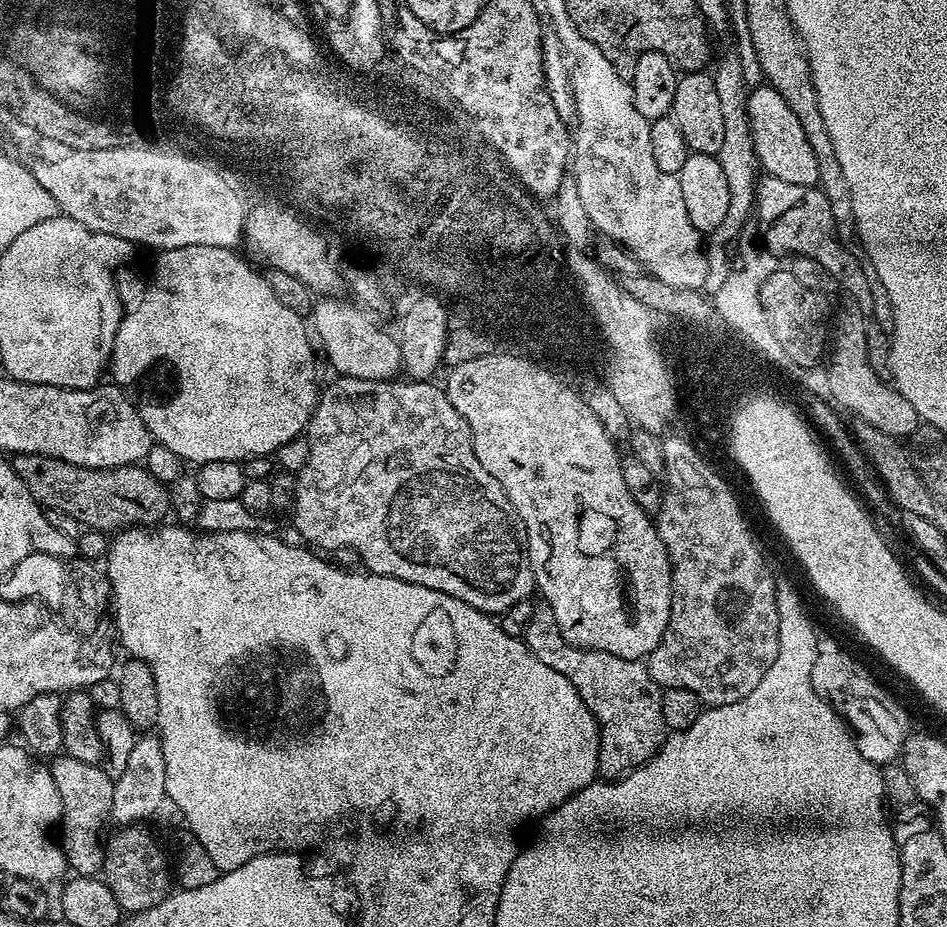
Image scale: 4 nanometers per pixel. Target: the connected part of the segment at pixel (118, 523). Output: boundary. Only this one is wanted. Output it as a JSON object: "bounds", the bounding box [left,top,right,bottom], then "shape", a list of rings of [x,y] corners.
{"bounds":[11,452,169,534],"shape":[[[21,452],[11,457],[12,469],[26,482],[26,490],[40,507],[45,510],[60,510],[74,518],[85,529],[100,531],[105,534],[115,534],[129,526],[156,526],[169,515],[169,485],[158,482],[154,474],[140,464],[127,464],[117,468],[87,468],[86,466],[74,466],[65,460],[50,458],[42,454],[26,454]]]}

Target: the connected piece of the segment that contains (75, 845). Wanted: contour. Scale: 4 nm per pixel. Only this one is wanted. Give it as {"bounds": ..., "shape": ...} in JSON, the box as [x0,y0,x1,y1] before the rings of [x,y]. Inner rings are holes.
{"bounds":[50,754,114,877],"shape":[[[65,754],[57,755],[51,761],[50,767],[54,786],[58,786],[58,798],[62,798],[58,832],[62,837],[62,847],[64,856],[68,859],[68,867],[77,876],[99,877],[104,871],[106,847],[102,836],[100,840],[100,831],[104,828],[104,819],[107,821],[110,816],[114,782],[104,773],[100,764],[87,765],[86,762],[80,762]]]}

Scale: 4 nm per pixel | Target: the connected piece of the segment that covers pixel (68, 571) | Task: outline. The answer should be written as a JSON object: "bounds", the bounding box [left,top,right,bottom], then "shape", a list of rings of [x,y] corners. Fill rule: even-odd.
{"bounds":[3,554,112,634],"shape":[[[30,554],[30,558],[22,558],[18,566],[7,573],[4,584],[3,599],[34,600],[44,605],[49,612],[55,614],[73,632],[92,634],[97,631],[104,611],[109,611],[112,598],[112,584],[107,575],[100,572],[93,561],[85,558],[65,558],[50,554]]]}

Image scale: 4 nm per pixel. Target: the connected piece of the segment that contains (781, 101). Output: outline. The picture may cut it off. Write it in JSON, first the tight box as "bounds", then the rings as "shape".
{"bounds":[747,82,819,188],"shape":[[[761,82],[747,93],[747,107],[757,165],[767,175],[782,178],[782,182],[794,182],[794,186],[812,188],[819,185],[818,158],[814,158],[806,130],[802,130],[802,122],[798,122],[798,114],[790,110],[786,98],[766,82]]]}

